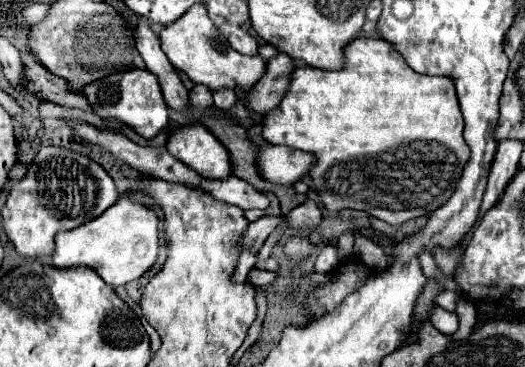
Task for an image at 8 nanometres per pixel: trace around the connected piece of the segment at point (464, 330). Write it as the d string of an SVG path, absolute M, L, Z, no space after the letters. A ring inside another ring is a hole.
M459 299L457 301L457 309L455 315L459 317L459 329L451 336L452 341L460 341L468 339L475 327L475 307L469 299Z

